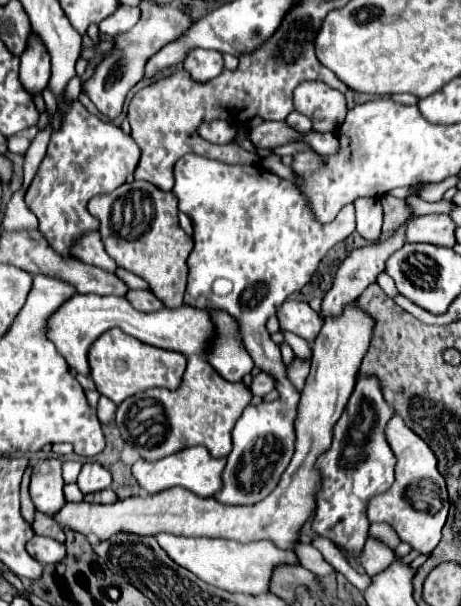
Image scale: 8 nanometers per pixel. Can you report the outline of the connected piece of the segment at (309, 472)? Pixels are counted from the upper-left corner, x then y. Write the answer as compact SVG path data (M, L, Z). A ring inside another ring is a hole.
M356 302L340 314L340 318L324 322L318 338L312 344L312 364L306 378L302 398L298 404L298 416L294 420L294 456L284 470L280 484L274 492L264 498L264 502L254 506L228 506L214 498L202 498L186 488L168 488L168 492L130 496L124 502L114 502L106 506L86 504L86 502L66 502L64 508L54 516L62 526L68 526L88 540L108 540L116 532L128 530L140 536L154 536L158 532L184 534L184 536L208 536L226 538L236 542L270 540L274 546L284 550L294 550L302 526L312 518L316 510L316 494L320 490L322 478L316 470L318 456L324 454L332 444L332 428L342 416L348 398L354 390L360 360L368 350L368 340L372 336L372 318L356 308Z

